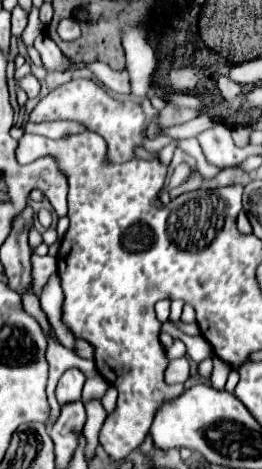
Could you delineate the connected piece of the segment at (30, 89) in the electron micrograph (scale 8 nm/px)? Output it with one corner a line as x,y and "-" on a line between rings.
32,73
26,75
26,77
22,77
22,79
16,79
16,85
22,87
28,97
36,97
40,93
40,81

